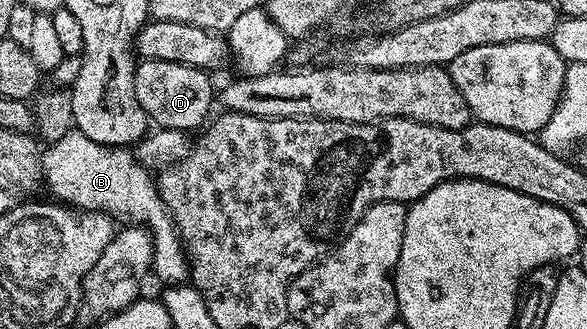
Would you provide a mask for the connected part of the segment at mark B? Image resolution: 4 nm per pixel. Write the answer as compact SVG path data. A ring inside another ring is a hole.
M71 130L68 134L64 134L64 138L53 141L47 148L50 149L42 152L42 174L44 184L50 187L50 192L54 195L51 197L78 210L105 212L111 218L123 216L126 219L123 221L148 229L154 251L150 263L153 279L158 279L159 285L162 286L184 284L189 281L190 262L185 248L182 247L178 227L174 225L174 217L171 216L165 202L160 198L155 177L142 166L137 155L129 147L92 142L92 138L88 138L82 132Z

